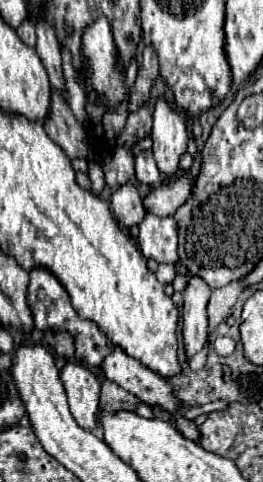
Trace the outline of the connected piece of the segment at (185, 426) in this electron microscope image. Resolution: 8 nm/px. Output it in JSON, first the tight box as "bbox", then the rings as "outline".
{"bbox":[177,416,201,442],"outline":[[[179,416],[179,418],[177,418],[177,428],[179,428],[179,432],[181,432],[185,438],[189,438],[189,440],[193,440],[193,442],[199,442],[201,434],[199,434],[199,428],[197,428],[195,422],[185,420],[183,416]]]}

